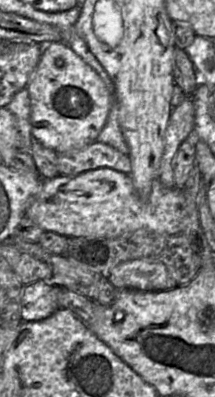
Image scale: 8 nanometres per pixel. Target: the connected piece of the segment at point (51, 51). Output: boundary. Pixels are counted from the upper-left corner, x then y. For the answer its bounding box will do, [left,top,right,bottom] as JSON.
[27,42,113,153]

